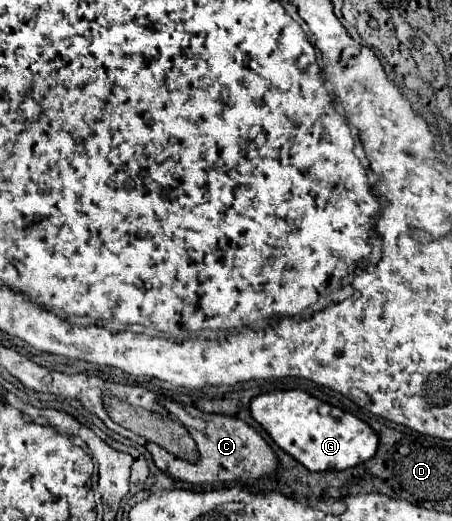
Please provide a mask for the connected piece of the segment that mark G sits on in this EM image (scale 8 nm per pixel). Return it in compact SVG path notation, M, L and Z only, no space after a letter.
M302 389L270 391L250 401L250 413L274 443L300 461L308 471L350 469L374 457L378 435L364 421L338 407L332 407L330 415L320 415L318 405L320 401Z

